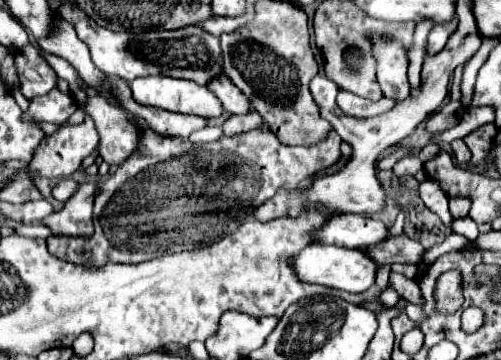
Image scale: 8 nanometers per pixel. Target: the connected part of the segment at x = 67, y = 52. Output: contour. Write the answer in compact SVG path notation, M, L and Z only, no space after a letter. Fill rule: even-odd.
M62 18L62 32L58 32L58 36L50 36L50 40L40 40L38 46L68 60L78 70L86 86L102 92L102 72L94 68L94 62L90 60L90 52L86 44L78 40L74 26L68 24L64 18Z

